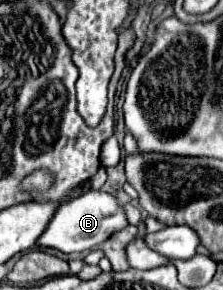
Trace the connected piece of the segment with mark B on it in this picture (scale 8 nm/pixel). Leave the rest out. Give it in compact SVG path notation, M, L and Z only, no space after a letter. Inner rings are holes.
M90 190L84 196L78 196L54 214L54 220L50 220L46 232L40 236L38 244L42 248L56 248L60 252L72 254L72 252L82 252L82 250L92 250L106 242L114 232L120 232L122 228L128 226L128 218L124 212L124 206L118 204L118 198L108 192L100 190Z

